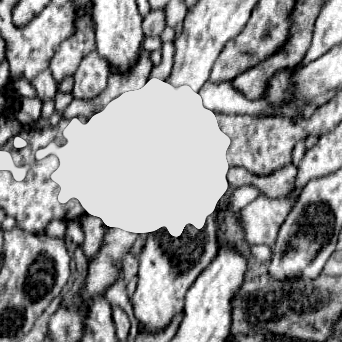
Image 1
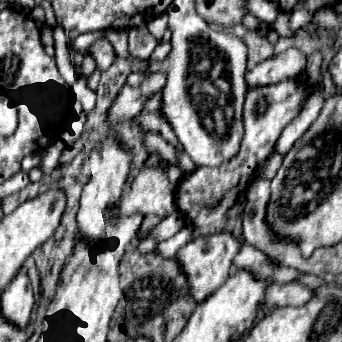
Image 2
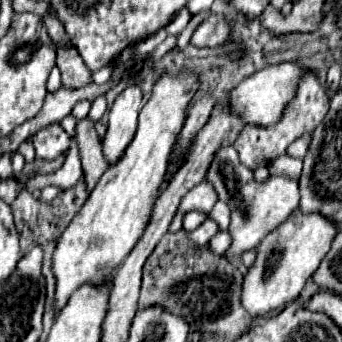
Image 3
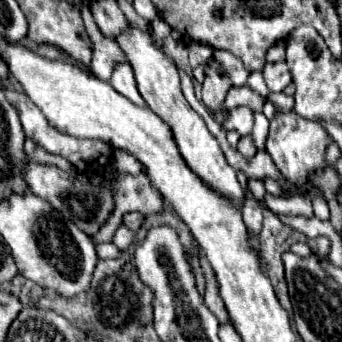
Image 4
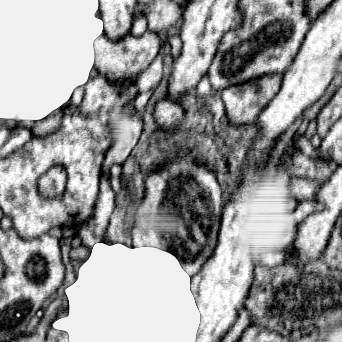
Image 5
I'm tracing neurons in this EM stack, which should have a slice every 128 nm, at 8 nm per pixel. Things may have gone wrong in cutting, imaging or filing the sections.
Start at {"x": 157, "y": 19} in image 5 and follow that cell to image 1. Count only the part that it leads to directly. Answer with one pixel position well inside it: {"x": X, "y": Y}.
{"x": 176, "y": 10}

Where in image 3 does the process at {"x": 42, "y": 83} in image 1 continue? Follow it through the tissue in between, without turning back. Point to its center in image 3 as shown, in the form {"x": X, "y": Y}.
{"x": 75, "y": 74}

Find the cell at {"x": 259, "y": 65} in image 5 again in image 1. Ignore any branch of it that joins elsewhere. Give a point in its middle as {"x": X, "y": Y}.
{"x": 267, "y": 32}

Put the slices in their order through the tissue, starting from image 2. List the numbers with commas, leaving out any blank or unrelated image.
2, 3, 4, 1, 5

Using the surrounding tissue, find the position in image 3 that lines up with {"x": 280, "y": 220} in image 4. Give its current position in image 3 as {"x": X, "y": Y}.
{"x": 60, "y": 218}

